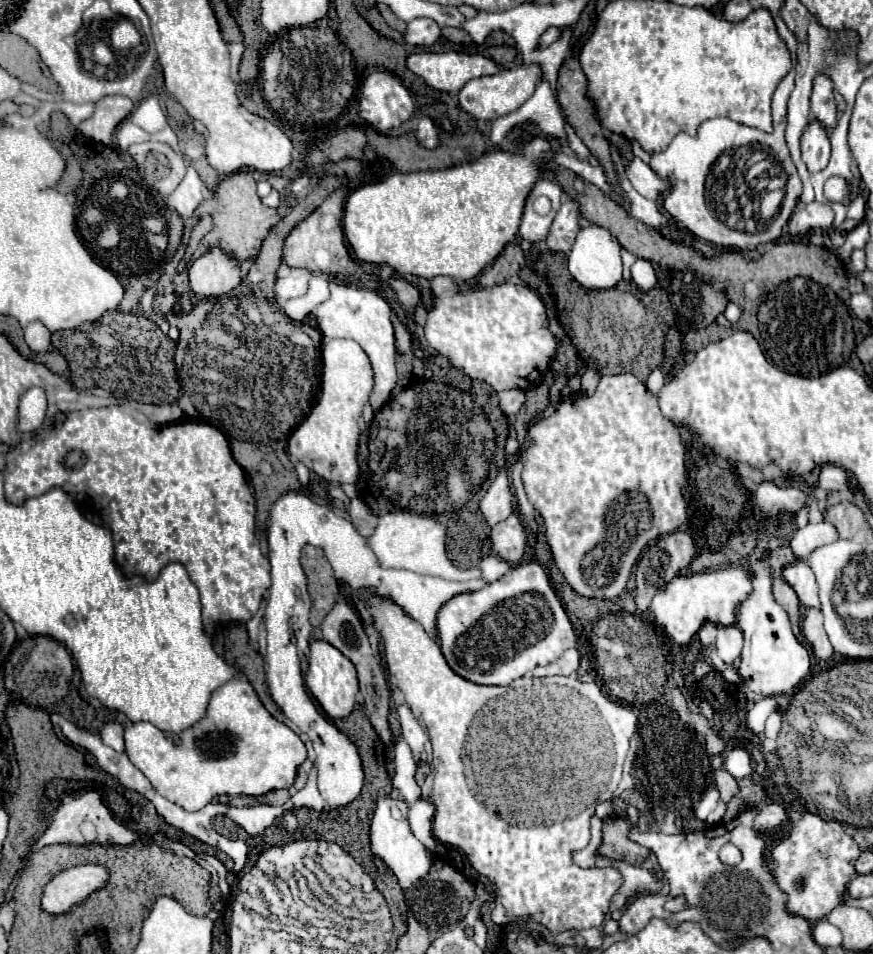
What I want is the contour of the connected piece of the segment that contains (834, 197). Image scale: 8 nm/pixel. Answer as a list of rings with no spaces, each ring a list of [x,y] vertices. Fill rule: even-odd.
[[[831,177],[825,183],[825,197],[829,201],[837,201],[843,205],[849,205],[849,189],[847,189],[847,181],[843,177]]]

